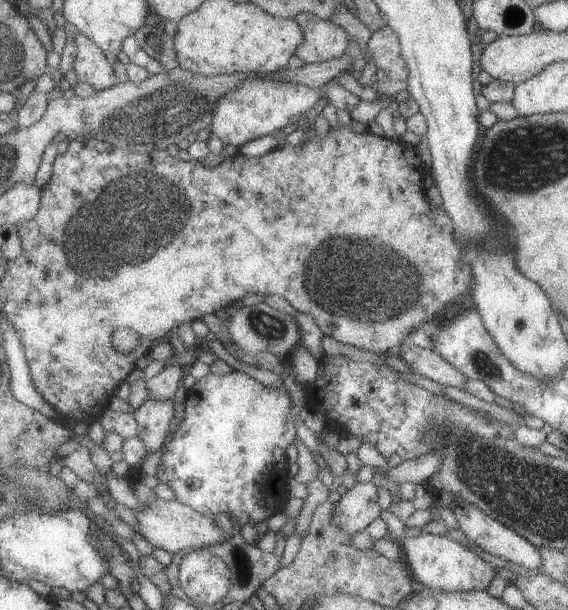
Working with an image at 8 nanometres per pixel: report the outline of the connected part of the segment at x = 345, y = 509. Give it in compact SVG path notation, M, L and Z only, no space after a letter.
M357 481L335 503L332 522L346 534L364 532L366 526L378 518L381 511L377 499L376 486L373 483Z

